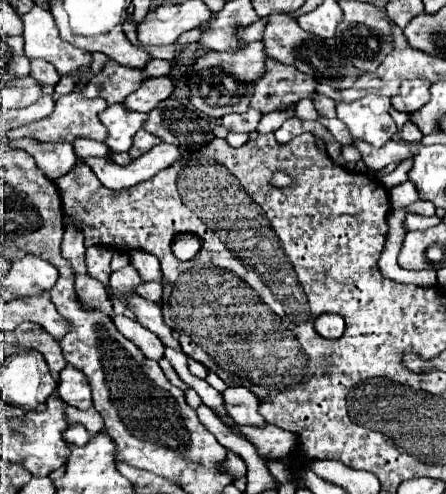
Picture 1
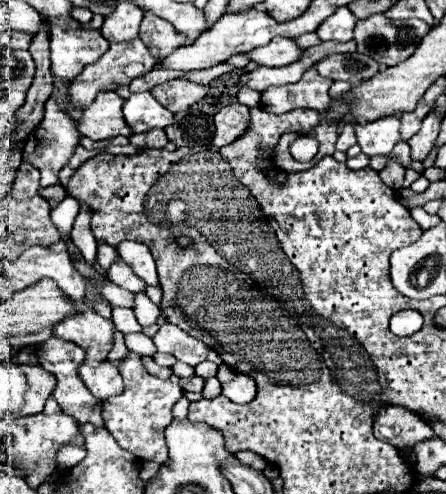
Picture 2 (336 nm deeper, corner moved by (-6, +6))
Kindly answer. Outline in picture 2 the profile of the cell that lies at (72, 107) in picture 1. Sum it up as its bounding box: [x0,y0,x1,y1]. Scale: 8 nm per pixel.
[78,92,132,140]

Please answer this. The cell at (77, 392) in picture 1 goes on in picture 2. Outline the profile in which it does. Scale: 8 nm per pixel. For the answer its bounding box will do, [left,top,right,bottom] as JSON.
[80,362,124,400]

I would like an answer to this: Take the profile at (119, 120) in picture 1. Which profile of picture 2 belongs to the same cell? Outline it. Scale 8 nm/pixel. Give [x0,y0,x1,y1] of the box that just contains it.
[124,92,174,132]

